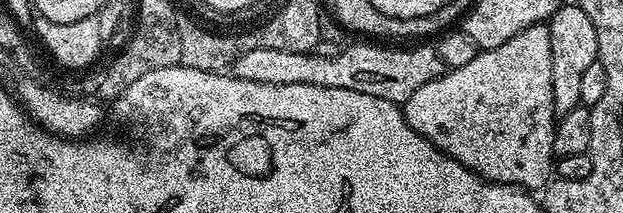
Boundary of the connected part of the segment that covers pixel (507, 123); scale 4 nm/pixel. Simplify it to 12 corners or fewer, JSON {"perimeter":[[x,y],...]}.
{"perimeter":[[551,35],[480,50],[403,102],[482,179],[555,173]]}

